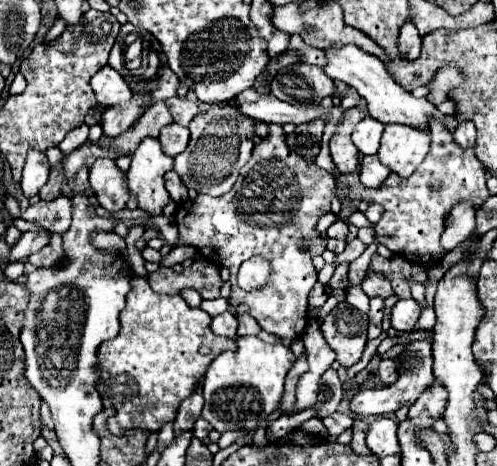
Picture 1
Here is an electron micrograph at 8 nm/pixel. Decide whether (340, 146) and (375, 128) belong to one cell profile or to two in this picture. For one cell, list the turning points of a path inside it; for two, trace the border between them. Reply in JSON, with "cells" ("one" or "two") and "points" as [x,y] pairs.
{"cells":"two","points":[[360,154],[359,150],[353,145],[352,134],[357,123],[367,115]]}

